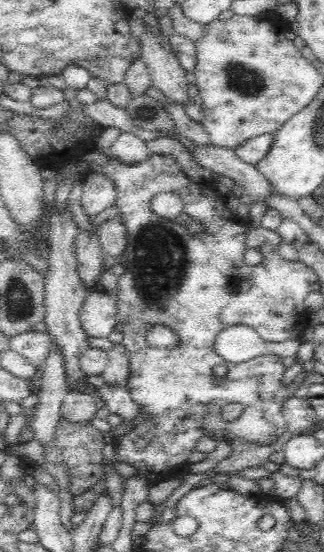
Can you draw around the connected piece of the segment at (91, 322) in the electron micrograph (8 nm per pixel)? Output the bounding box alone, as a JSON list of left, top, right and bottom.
[78,289,118,338]

